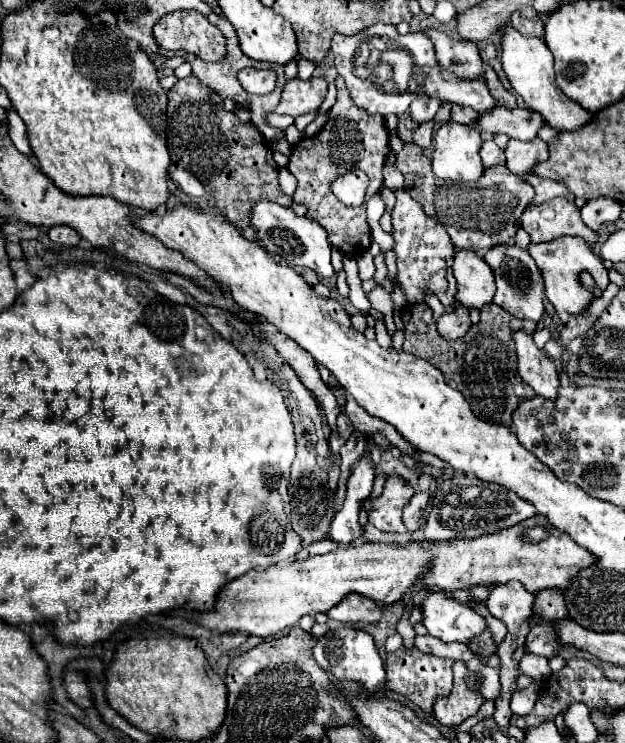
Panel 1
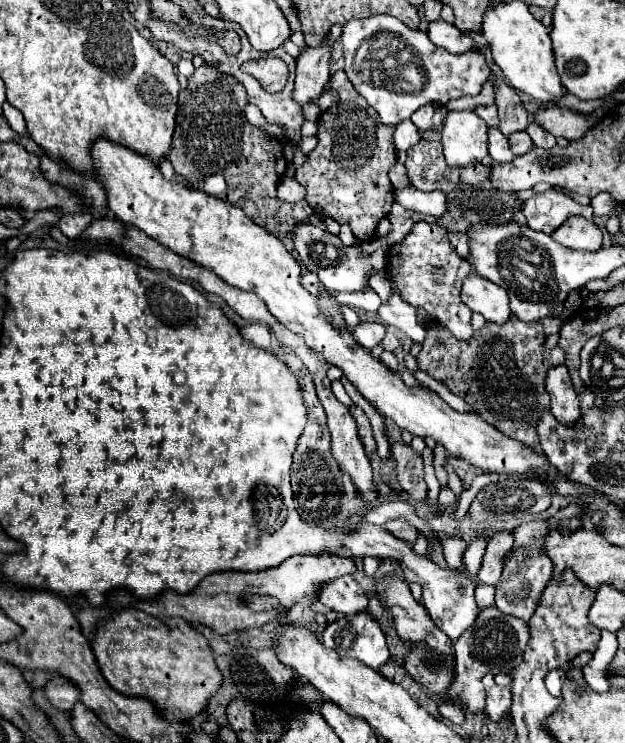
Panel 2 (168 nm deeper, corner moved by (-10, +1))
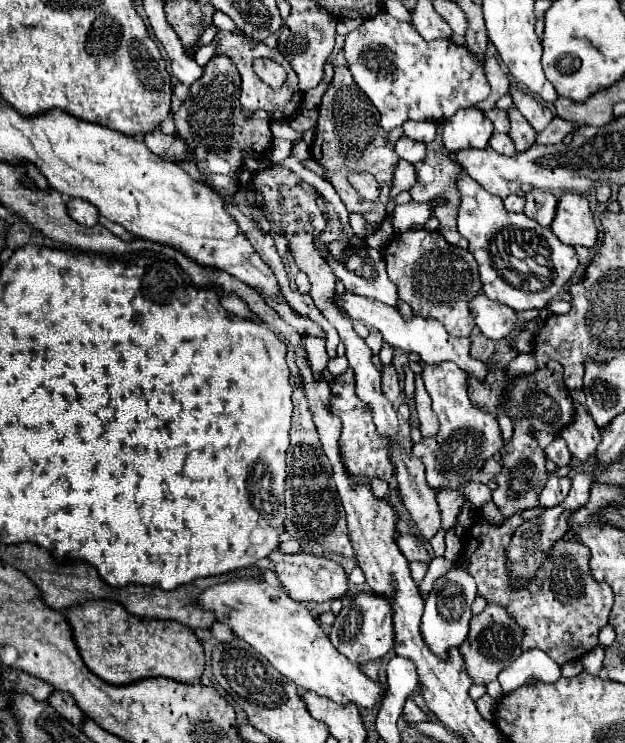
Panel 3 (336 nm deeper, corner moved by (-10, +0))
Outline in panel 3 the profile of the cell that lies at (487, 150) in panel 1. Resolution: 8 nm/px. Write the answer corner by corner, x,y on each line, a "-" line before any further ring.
494,132
494,134
492,134
492,138
490,138
490,146
492,146
496,152
506,154
506,156
516,154
516,150
514,150
514,142
512,142
512,138
510,138
508,134

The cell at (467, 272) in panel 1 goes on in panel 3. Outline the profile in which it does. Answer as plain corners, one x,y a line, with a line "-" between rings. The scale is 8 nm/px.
484,292
470,300
470,312
480,332
490,340
502,340
510,332
526,326
516,318
516,312
510,306
494,304

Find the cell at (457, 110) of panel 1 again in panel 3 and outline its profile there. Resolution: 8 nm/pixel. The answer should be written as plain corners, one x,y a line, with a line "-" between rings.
492,108
492,110
486,112
486,118
492,120
494,130
498,130
498,132
508,132
510,130
510,120
508,120
508,112
506,110

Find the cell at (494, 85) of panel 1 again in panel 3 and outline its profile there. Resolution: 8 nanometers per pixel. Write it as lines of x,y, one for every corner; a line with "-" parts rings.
508,108
508,114
510,114
510,138
516,144
516,152
528,150
536,142
538,132
530,128
526,120
522,120
522,114
516,108

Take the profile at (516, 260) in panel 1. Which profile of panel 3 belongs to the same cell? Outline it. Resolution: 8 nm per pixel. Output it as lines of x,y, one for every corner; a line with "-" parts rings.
458,176
456,188
460,192
458,232
470,242
468,250
480,266
484,294
514,310
532,310
550,304
578,268
576,250
562,244
550,228
542,228
526,214
508,212
502,198
486,192
470,176

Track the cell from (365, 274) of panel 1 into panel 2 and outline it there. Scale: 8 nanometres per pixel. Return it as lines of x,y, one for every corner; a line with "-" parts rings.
371,288
366,289
364,292
339,292
335,297
340,305
352,307
352,309
364,309
364,311
370,311
370,313
376,313
382,305
380,297

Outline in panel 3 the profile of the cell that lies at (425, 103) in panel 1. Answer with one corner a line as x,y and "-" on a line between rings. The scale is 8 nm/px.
406,122
406,124
402,124
402,128
404,128
404,136
408,136
410,140
430,144
436,138
438,126
436,124
422,124
422,122

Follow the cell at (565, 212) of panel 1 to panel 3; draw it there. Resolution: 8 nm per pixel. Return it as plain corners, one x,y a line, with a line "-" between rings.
530,190
524,194
524,214
534,218
542,226
550,226
556,212
556,196
548,190

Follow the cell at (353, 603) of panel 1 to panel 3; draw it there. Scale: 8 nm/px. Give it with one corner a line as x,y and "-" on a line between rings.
274,550
268,558
274,562
274,572
282,588
286,588
286,592
298,602
328,602
328,600
342,598
348,590
348,578
344,568
328,558
320,558
320,556
304,554
304,552
284,554
278,550

